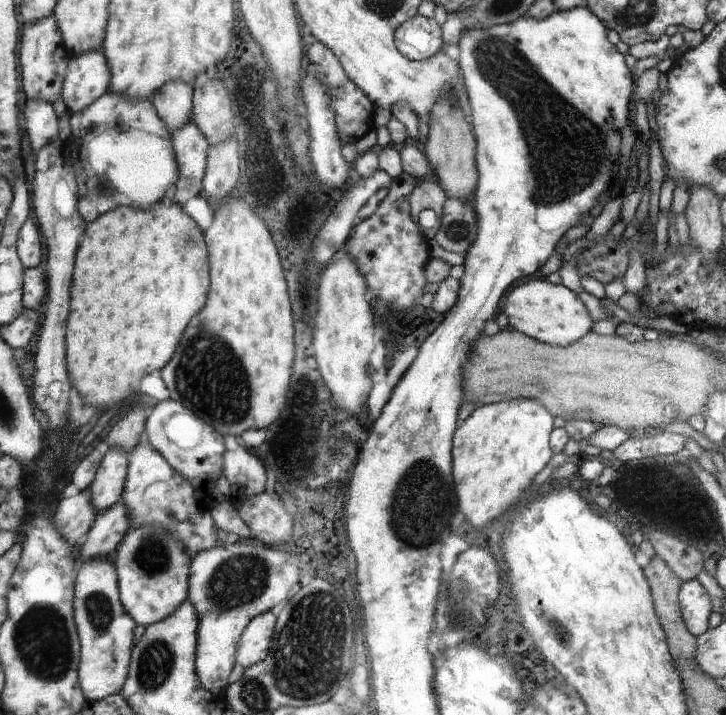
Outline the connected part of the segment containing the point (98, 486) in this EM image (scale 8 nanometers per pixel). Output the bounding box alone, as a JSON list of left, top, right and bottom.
[90,447,129,514]

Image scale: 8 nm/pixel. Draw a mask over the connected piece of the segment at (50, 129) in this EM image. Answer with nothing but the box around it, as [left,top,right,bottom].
[23,100,59,153]

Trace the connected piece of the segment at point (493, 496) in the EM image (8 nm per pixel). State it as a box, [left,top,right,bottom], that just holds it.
[453,399,554,531]

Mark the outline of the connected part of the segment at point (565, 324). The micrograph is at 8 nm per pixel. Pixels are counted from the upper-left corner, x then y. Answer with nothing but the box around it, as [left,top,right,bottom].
[504,277,594,347]

